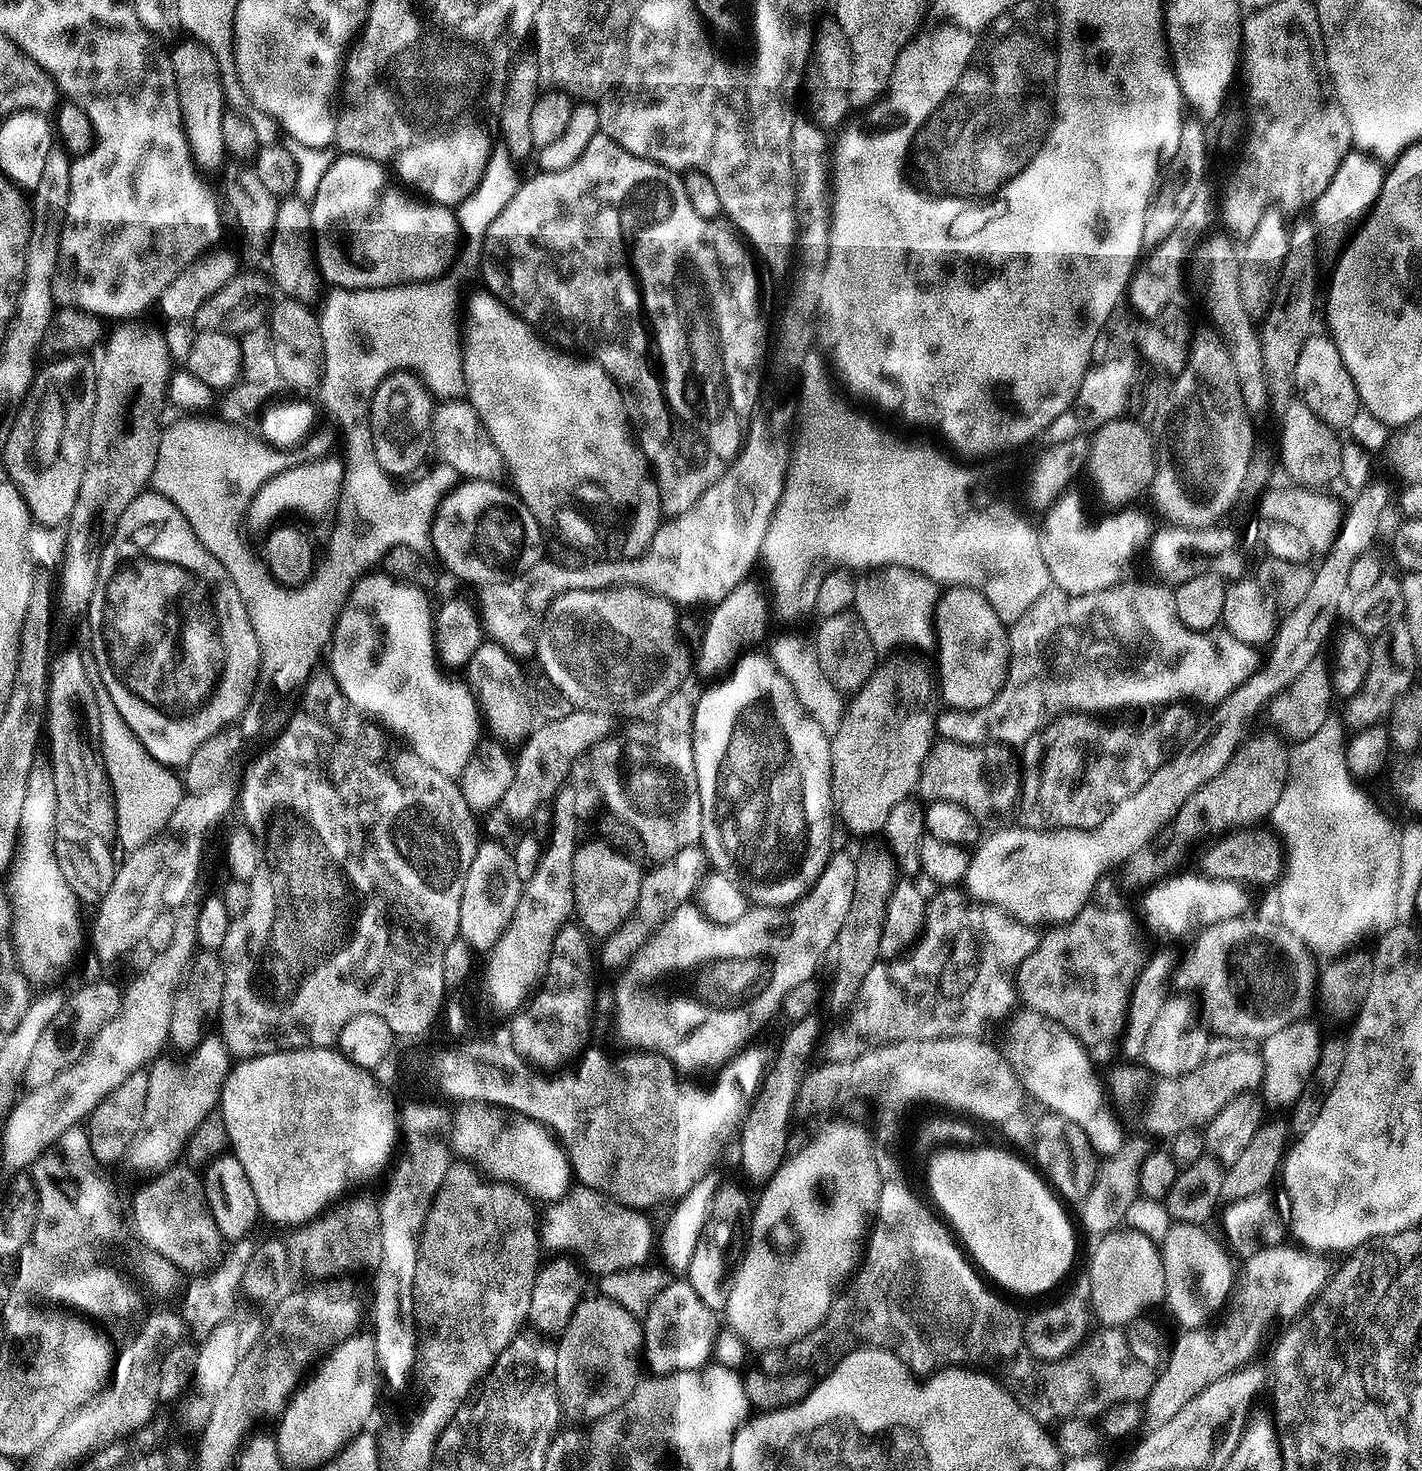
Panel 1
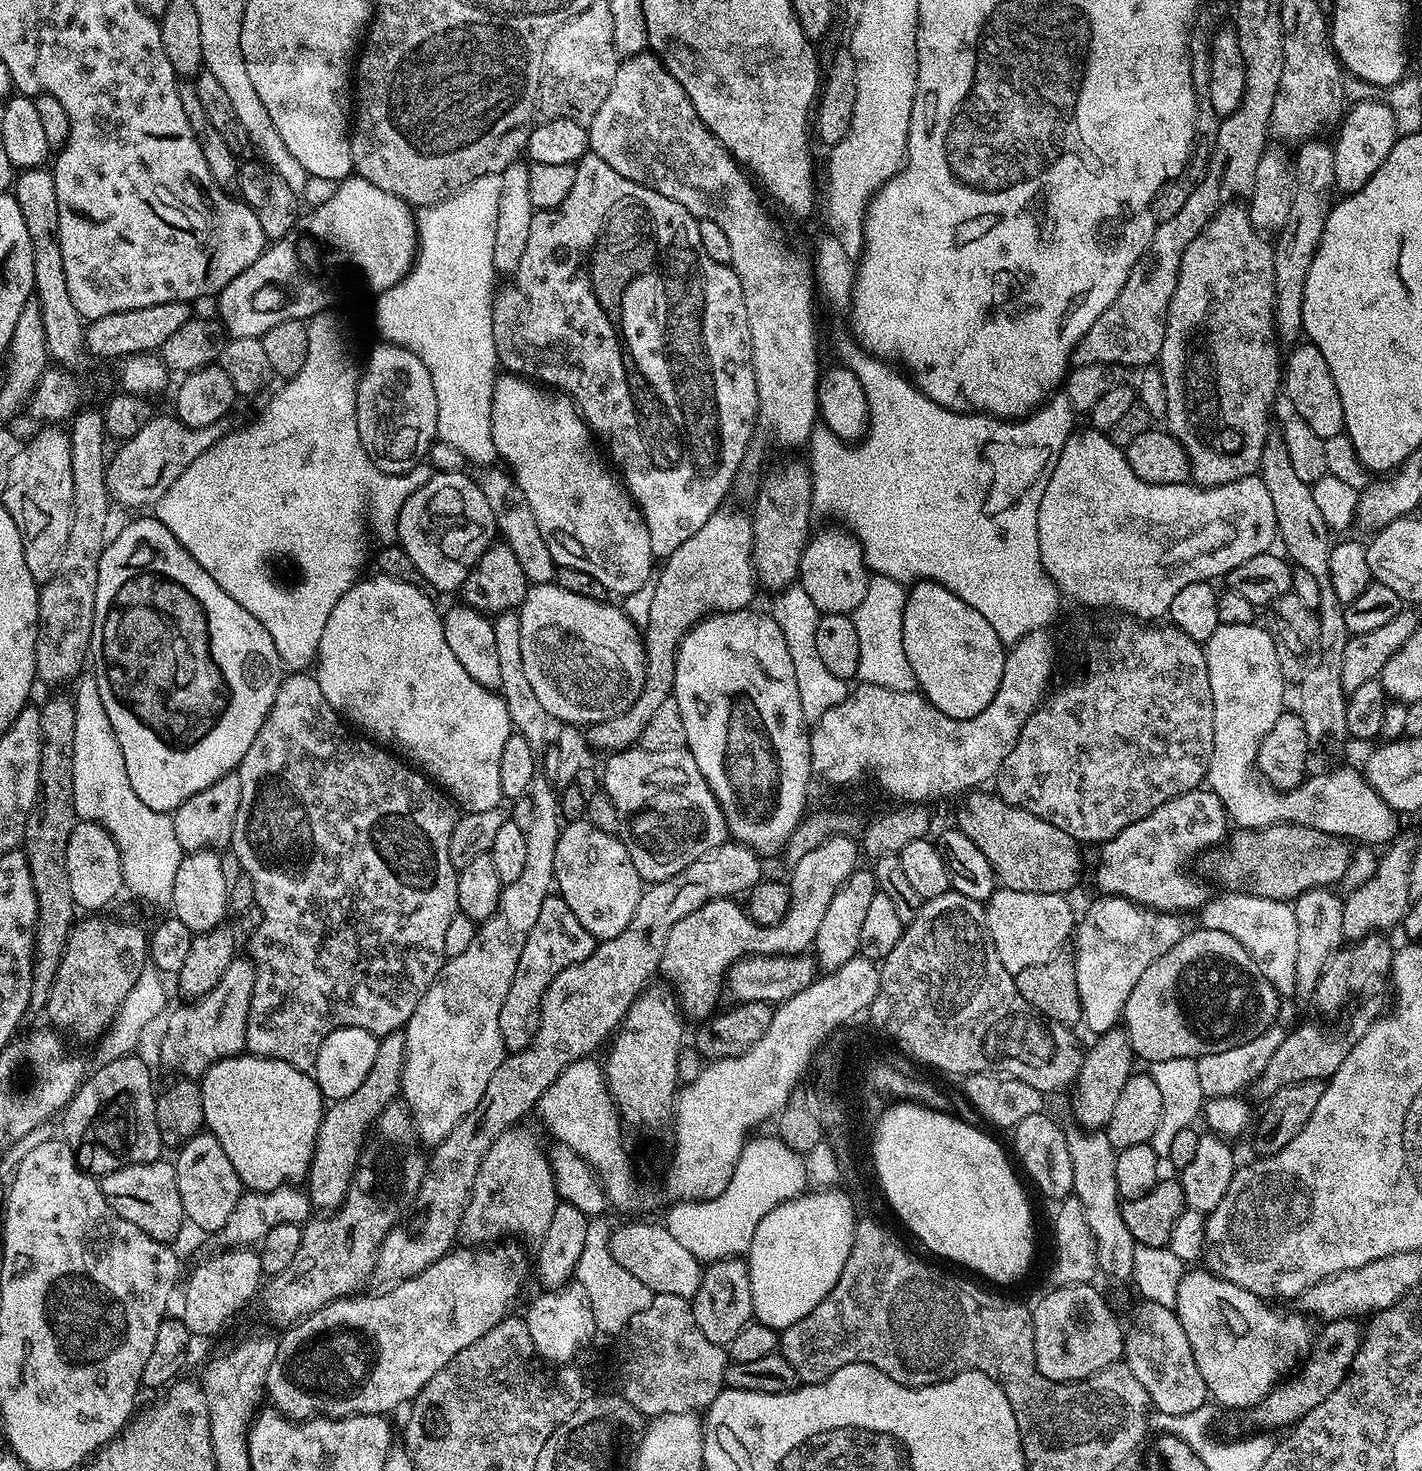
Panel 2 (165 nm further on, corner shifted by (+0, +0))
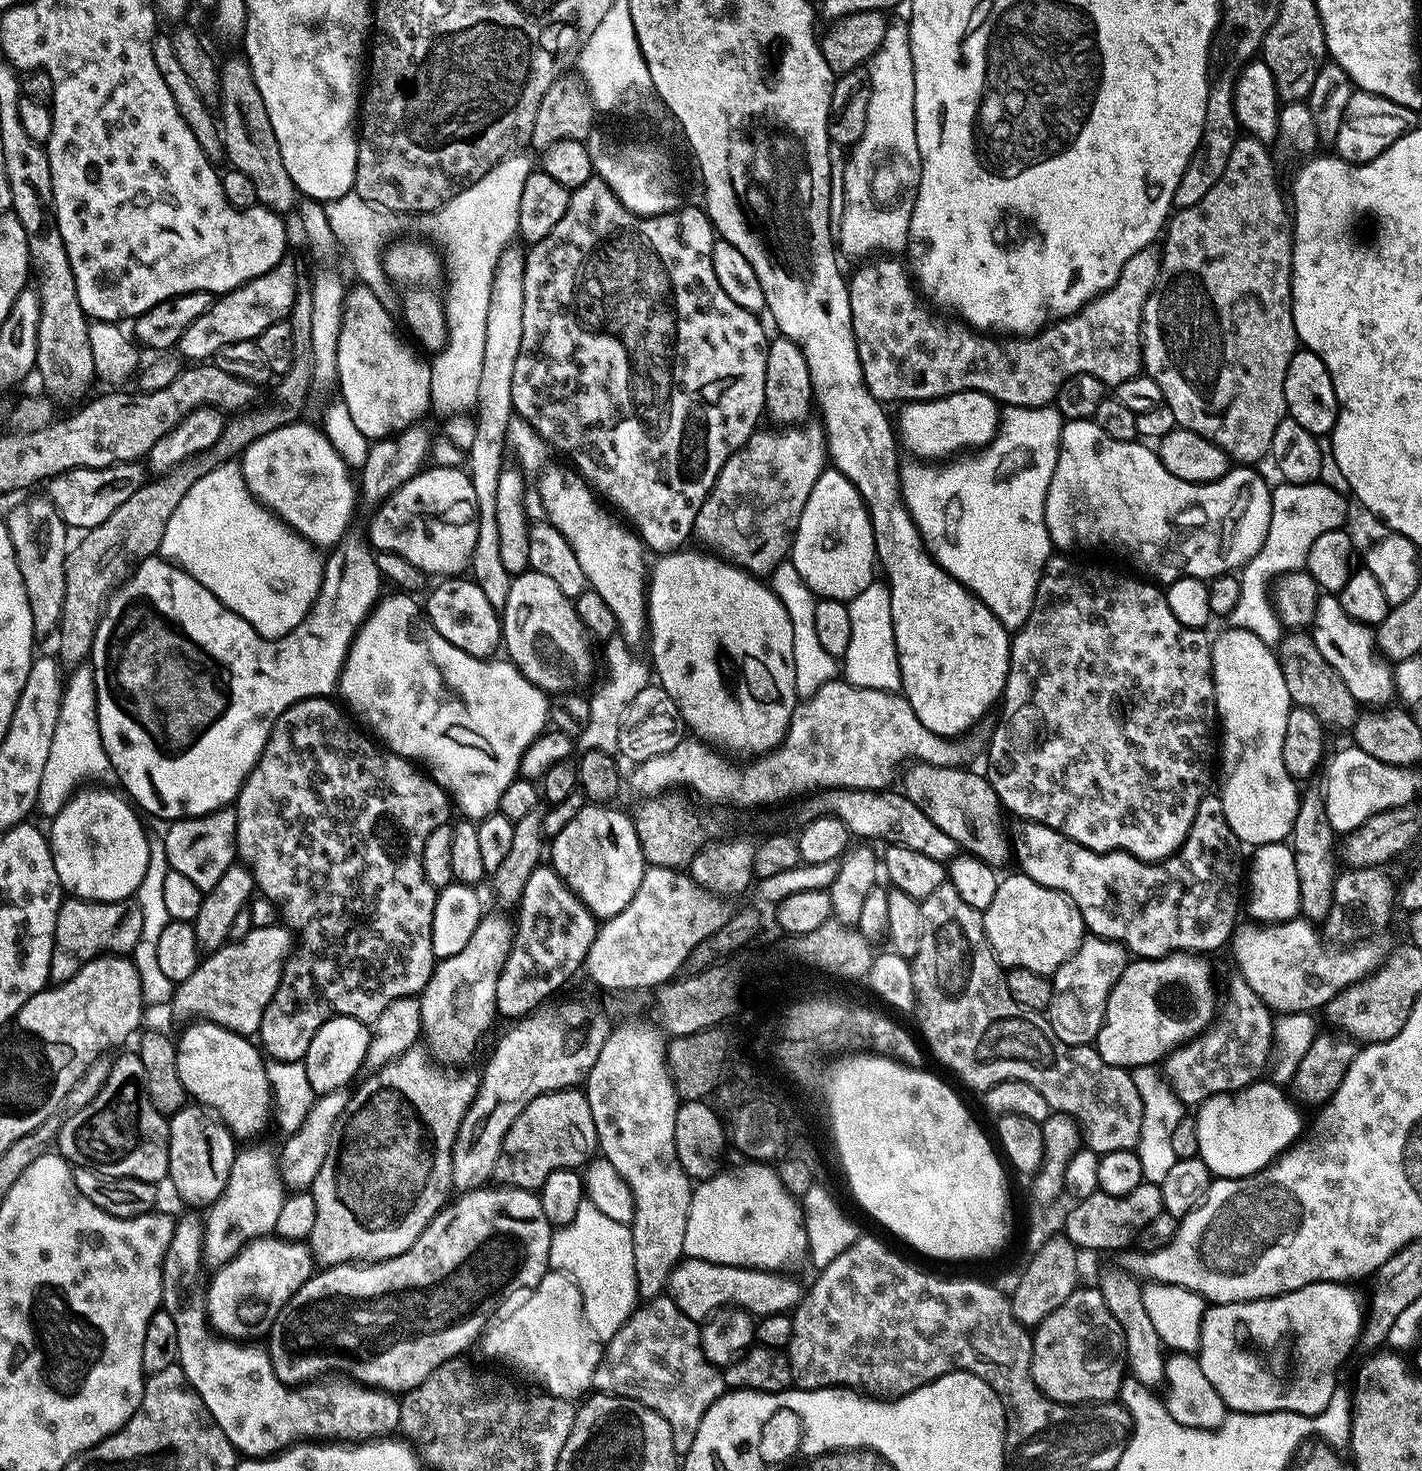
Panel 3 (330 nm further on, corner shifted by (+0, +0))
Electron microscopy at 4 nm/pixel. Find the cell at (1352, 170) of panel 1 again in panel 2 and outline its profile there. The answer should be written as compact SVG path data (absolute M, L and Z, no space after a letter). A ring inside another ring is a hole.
M1364 100L1361 104L1356 104L1347 109L1345 111L1342 119L1339 121L1338 129L1340 128L1340 133L1337 134L1336 140L1334 139L1334 143L1332 144L1332 149L1334 150L1334 178L1336 179L1336 188L1344 194L1355 194L1360 192L1366 186L1366 182L1370 182L1370 178L1374 178L1374 174L1379 170L1382 166L1382 162L1386 162L1386 158L1390 154L1390 150L1397 144L1398 142L1398 133L1396 130L1396 119L1394 118L1394 114L1392 113L1392 108L1386 102L1381 102L1380 104L1376 100Z

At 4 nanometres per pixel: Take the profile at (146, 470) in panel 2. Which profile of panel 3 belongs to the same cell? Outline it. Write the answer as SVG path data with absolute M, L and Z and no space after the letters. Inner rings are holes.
M130 462L101 469L75 468L53 477L48 487L65 522L80 528L79 530L87 530L106 522L114 510L122 506L122 503L141 487L144 483L142 476L145 472L145 469L141 468Z

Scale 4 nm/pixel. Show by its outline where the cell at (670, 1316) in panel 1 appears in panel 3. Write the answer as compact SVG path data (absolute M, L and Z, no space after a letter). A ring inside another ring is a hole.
M669 1295L644 1300L622 1330L607 1341L592 1379L592 1388L597 1393L625 1396L662 1414L670 1422L678 1454L694 1446L694 1434L698 1434L706 1410L726 1391L723 1371L711 1364L702 1350L700 1329L701 1325L688 1318Z

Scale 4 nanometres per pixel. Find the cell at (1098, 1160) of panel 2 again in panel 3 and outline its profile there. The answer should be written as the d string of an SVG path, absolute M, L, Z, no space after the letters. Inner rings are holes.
M1108 1268L1099 1273L1098 1287L1102 1298L1106 1298L1106 1306L1114 1318L1118 1318L1118 1326L1122 1326L1122 1334L1126 1342L1126 1368L1138 1382L1156 1390L1164 1384L1164 1361L1166 1349L1158 1338L1158 1330L1154 1330L1154 1322L1150 1322L1150 1314L1146 1314L1142 1302L1142 1284L1128 1272L1120 1268Z

